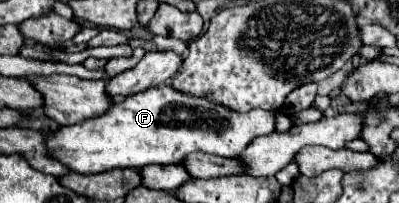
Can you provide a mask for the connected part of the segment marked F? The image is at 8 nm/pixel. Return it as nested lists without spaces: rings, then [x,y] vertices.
[[[150,87],[138,95],[110,107],[108,113],[96,119],[86,119],[76,125],[66,125],[54,131],[48,139],[48,151],[60,163],[76,173],[102,173],[106,169],[142,169],[146,165],[182,163],[194,151],[212,153],[220,157],[240,157],[242,151],[260,135],[274,131],[276,115],[282,109],[248,113],[230,111],[220,103],[210,103],[206,95],[186,95],[174,87]]]

